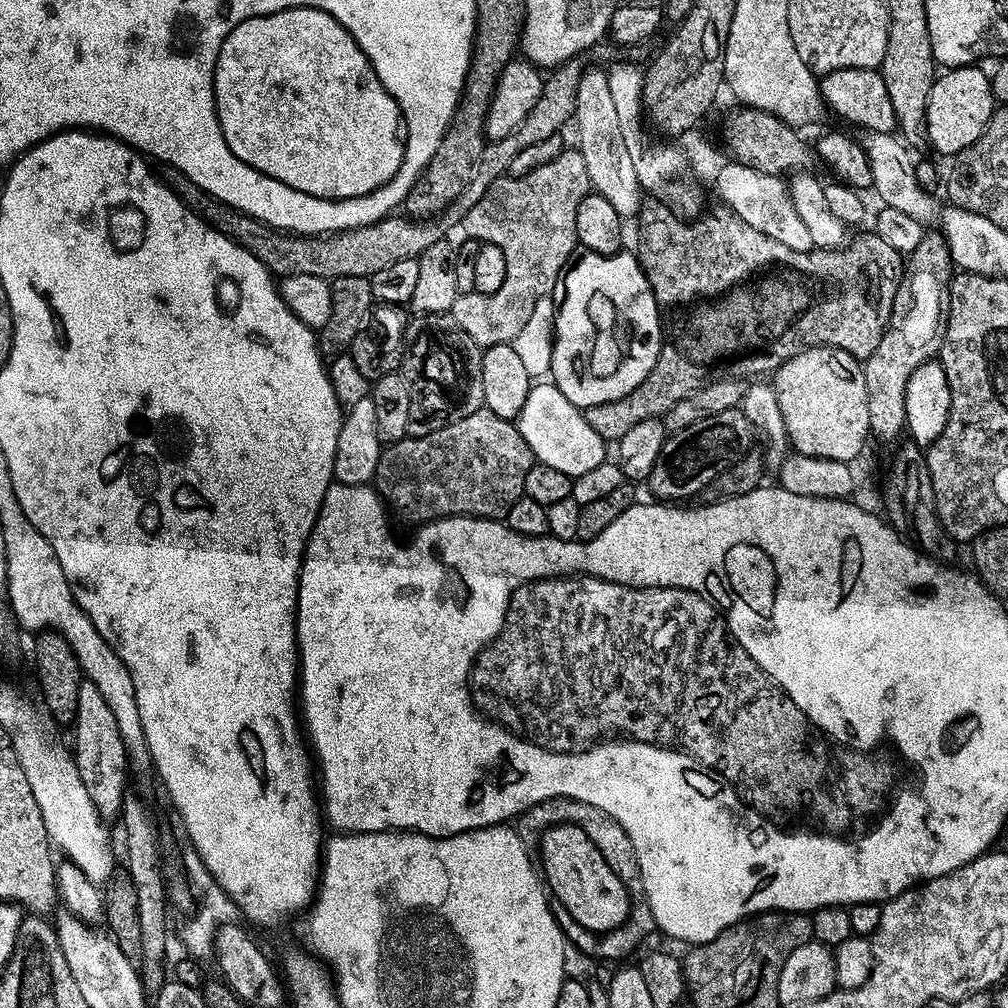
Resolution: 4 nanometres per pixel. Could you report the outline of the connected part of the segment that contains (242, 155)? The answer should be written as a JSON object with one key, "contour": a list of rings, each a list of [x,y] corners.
{"contour":[[[293,8],[291,12],[279,12],[273,16],[256,17],[242,22],[226,38],[222,46],[222,54],[216,67],[216,109],[222,126],[222,134],[234,150],[234,154],[246,166],[274,178],[278,182],[286,182],[286,186],[294,186],[294,190],[302,190],[302,194],[310,194],[314,198],[327,200],[349,200],[374,194],[379,188],[385,188],[398,174],[404,161],[405,133],[402,131],[402,113],[398,102],[382,86],[378,74],[372,69],[368,56],[358,46],[358,42],[337,20],[310,8]]]}

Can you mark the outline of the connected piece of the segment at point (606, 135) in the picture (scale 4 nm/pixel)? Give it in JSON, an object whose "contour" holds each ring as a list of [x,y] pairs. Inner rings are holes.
{"contour":[[[604,70],[585,71],[581,75],[574,120],[580,136],[578,150],[586,160],[586,168],[589,171],[593,189],[597,195],[610,202],[621,219],[630,220],[642,206],[644,191],[641,183],[638,182],[633,159],[626,147],[622,126],[619,125],[614,94],[610,91],[609,78]]]}

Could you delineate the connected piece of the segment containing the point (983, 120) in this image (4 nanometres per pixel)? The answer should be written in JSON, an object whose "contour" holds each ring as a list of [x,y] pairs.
{"contour":[[[969,66],[945,71],[930,94],[927,143],[933,144],[944,156],[955,158],[974,146],[998,111],[998,103],[992,92],[992,76],[982,69],[980,66]]]}

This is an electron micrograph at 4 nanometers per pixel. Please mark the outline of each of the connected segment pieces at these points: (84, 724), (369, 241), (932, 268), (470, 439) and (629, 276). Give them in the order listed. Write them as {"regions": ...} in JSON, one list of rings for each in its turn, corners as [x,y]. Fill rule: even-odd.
{"regions":[[[[85,680],[79,688],[79,708],[76,711],[76,748],[74,759],[83,785],[90,792],[97,811],[106,820],[123,813],[126,795],[126,770],[129,771],[130,761],[125,750],[125,740],[118,727],[114,712],[106,703],[106,698],[98,691],[98,686]]],[[[190,183],[183,185],[183,195],[187,197],[186,203],[189,208],[198,216],[203,216],[212,227],[218,229],[223,236],[241,244],[247,252],[254,254],[258,259],[268,267],[268,271],[273,277],[283,278],[285,276],[301,276],[310,274],[314,278],[322,278],[326,281],[334,281],[338,278],[362,278],[374,277],[382,274],[382,270],[388,269],[389,266],[395,266],[397,262],[406,262],[407,260],[419,260],[430,246],[434,246],[439,240],[445,239],[446,232],[440,225],[441,221],[436,218],[419,221],[415,218],[389,218],[380,221],[379,224],[372,224],[369,228],[359,228],[353,232],[338,232],[331,236],[298,236],[295,234],[285,234],[276,231],[268,224],[258,222],[230,206],[221,204],[220,201],[207,196],[201,188],[196,188]]],[[[929,231],[921,245],[907,257],[904,281],[900,283],[898,298],[890,301],[890,315],[878,350],[874,350],[869,360],[863,361],[869,388],[871,435],[884,444],[892,444],[900,435],[905,435],[908,426],[906,386],[920,367],[939,357],[944,346],[953,279],[954,265],[947,238],[939,231]]],[[[485,410],[429,436],[387,445],[380,454],[374,487],[393,513],[404,508],[408,516],[416,512],[416,516],[466,516],[500,522],[518,501],[525,499],[526,477],[537,463],[517,425]],[[432,448],[464,448],[464,456],[456,456],[456,452],[432,452]],[[456,464],[464,468],[460,488],[456,488],[456,480],[452,480],[452,468],[456,468]],[[441,468],[444,476],[439,474]]],[[[585,251],[583,255],[562,277],[564,301],[559,301],[556,314],[556,342],[550,376],[558,390],[576,408],[587,410],[618,402],[634,394],[658,365],[659,356],[666,345],[666,333],[660,319],[660,307],[635,255],[603,256],[590,251]]]]}

